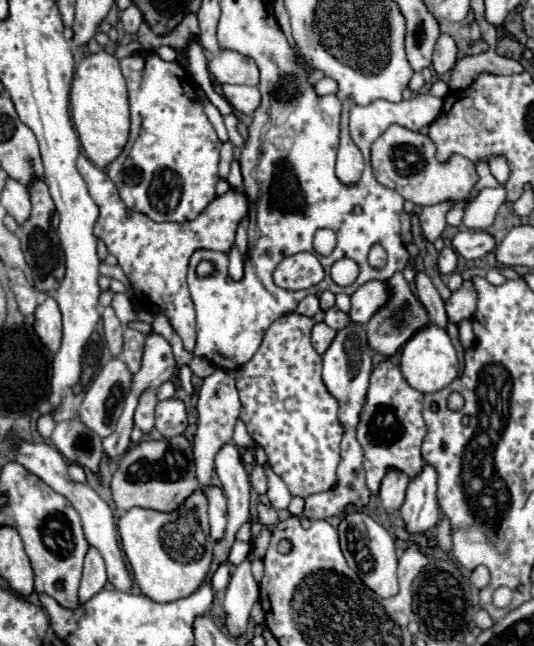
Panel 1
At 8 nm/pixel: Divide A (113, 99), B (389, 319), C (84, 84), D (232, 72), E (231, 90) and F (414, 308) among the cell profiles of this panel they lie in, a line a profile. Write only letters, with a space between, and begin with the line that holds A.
A C
B F
D
E

